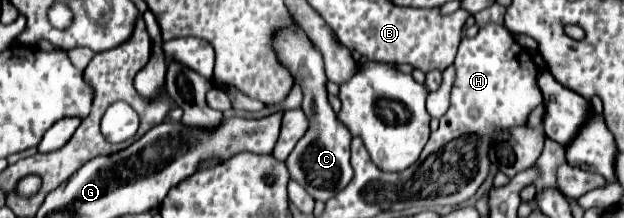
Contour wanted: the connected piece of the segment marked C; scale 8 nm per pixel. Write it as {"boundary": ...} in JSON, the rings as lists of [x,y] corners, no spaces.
{"boundary":[[[291,16],[291,26],[275,30],[271,36],[273,50],[277,54],[277,60],[291,72],[297,86],[303,90],[303,104],[301,110],[309,118],[309,130],[305,136],[297,142],[289,158],[285,160],[291,180],[299,182],[315,200],[327,202],[333,198],[339,190],[343,190],[351,178],[353,168],[349,164],[351,156],[351,134],[343,122],[339,122],[335,110],[329,106],[327,98],[327,78],[325,78],[325,64],[321,52],[313,46],[313,42],[305,36],[305,30],[301,24]]]}

